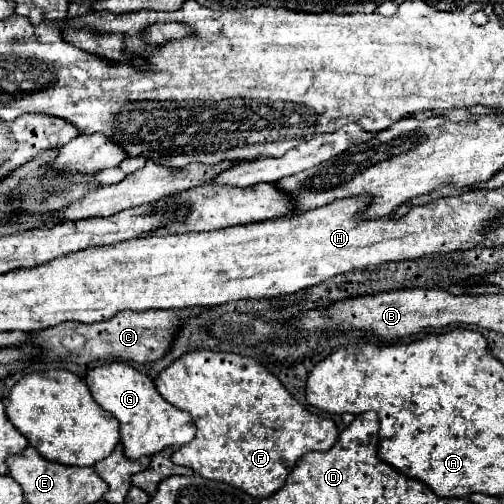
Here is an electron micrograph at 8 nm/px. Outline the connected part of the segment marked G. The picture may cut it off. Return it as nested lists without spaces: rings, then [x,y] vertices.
[[[112,361],[112,363],[98,365],[86,375],[86,383],[96,403],[118,419],[122,445],[124,445],[124,453],[128,459],[140,459],[144,455],[154,455],[156,451],[162,451],[166,447],[180,449],[182,445],[194,439],[196,427],[194,427],[190,413],[164,401],[162,395],[156,391],[156,385],[152,383],[152,379],[136,371],[132,365],[124,361]]]

